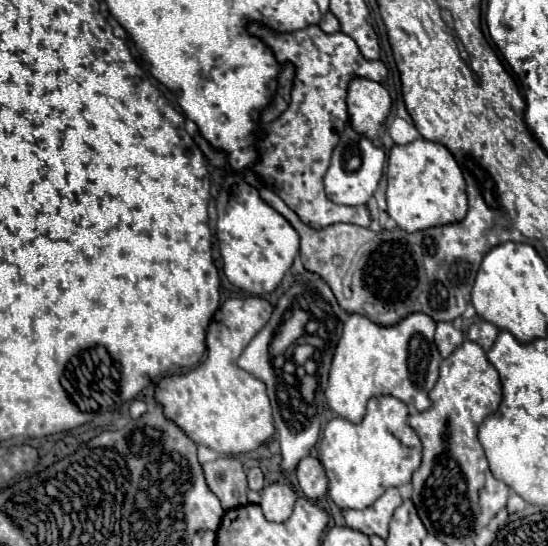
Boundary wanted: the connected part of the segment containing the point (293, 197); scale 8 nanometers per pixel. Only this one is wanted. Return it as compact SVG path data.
M251 21L247 29L273 51L281 65L291 63L295 67L289 107L285 113L281 113L281 117L261 129L263 135L255 141L259 159L255 165L251 165L251 171L257 175L263 187L277 193L301 217L301 221L313 229L323 229L331 223L355 223L369 227L371 219L365 205L347 207L337 205L325 197L323 175L329 167L333 147L339 143L339 135L349 123L347 85L355 77L385 83L385 65L381 61L365 61L355 41L345 37L341 31L327 35L321 33L317 25L309 25L307 29L293 33L277 33L259 21Z

